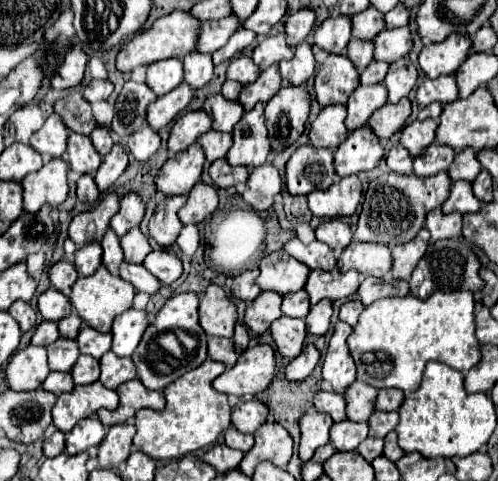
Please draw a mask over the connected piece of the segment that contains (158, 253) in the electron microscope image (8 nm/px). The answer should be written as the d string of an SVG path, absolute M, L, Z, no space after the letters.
M164 249L152 251L142 265L164 285L170 285L172 281L176 281L182 275L180 259Z

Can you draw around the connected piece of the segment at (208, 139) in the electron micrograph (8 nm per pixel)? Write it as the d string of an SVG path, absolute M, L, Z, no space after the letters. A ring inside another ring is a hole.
M208 131L202 137L198 137L198 143L202 145L206 153L206 161L212 163L220 157L226 157L226 153L232 147L232 135L230 133L218 133L218 131Z

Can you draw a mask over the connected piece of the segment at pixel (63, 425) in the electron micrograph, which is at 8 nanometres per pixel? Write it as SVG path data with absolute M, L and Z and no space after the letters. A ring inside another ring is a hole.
M100 381L90 385L74 387L70 393L58 395L56 405L52 407L52 419L58 431L68 433L80 419L90 417L98 409L116 409L118 393L106 389Z

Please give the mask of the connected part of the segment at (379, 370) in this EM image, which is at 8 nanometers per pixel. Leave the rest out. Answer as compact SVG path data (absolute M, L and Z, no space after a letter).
M438 291L430 299L420 299L412 295L378 299L362 311L358 325L348 337L348 349L350 357L354 357L358 379L376 389L396 387L404 393L416 391L420 387L420 373L424 371L424 365L428 361L440 361L458 371L468 371L480 361L480 347L474 335L474 297L470 291Z

